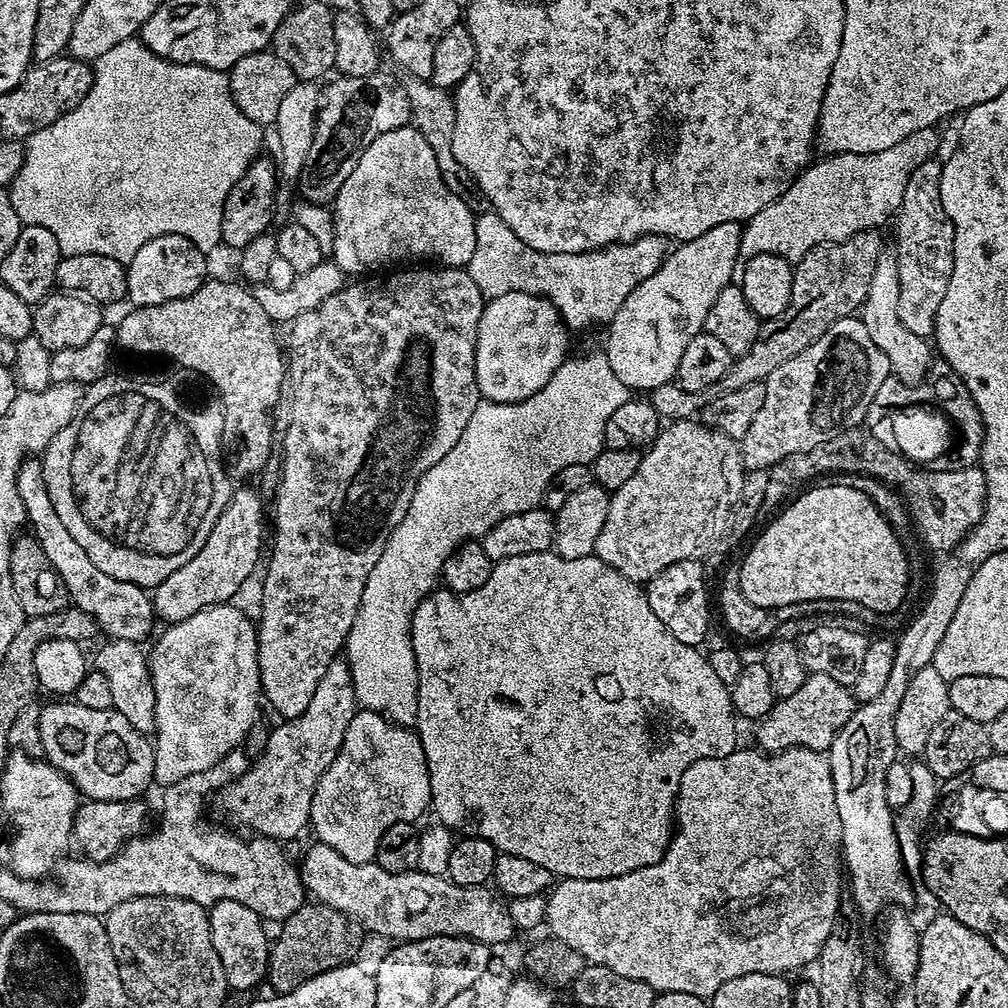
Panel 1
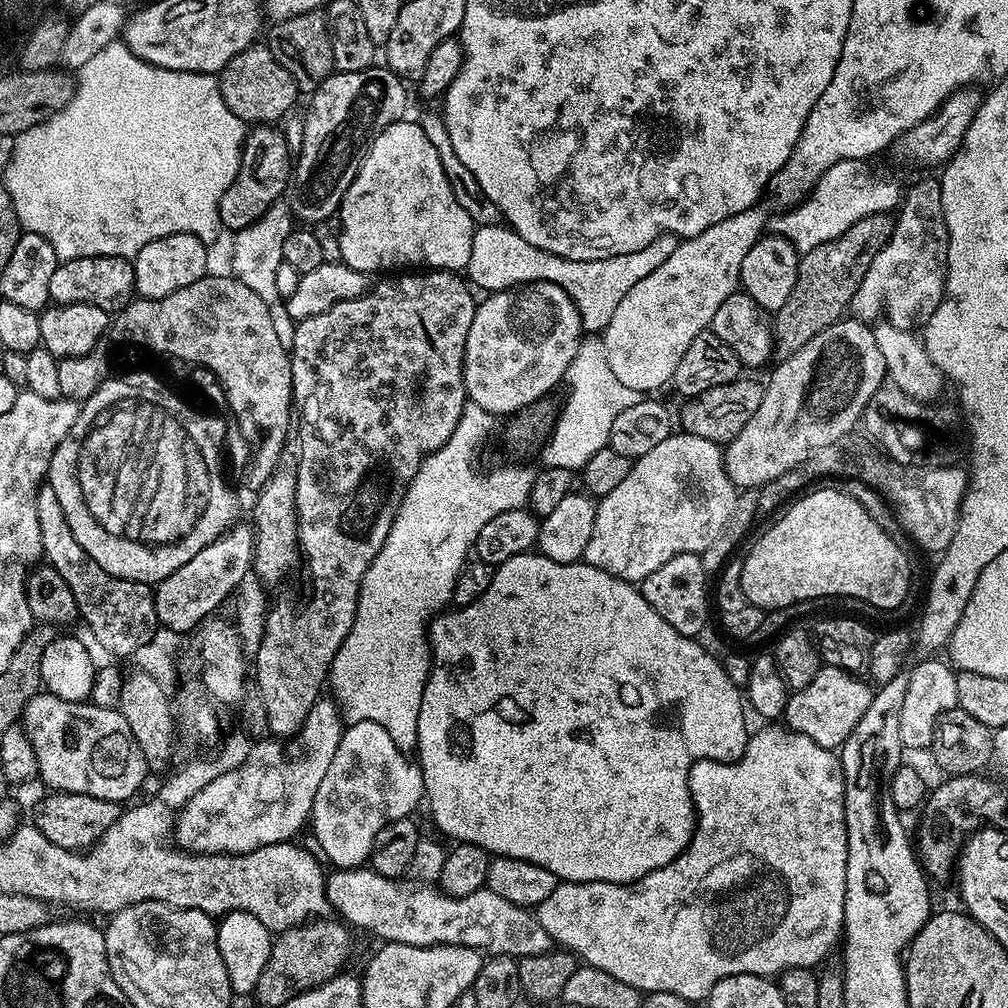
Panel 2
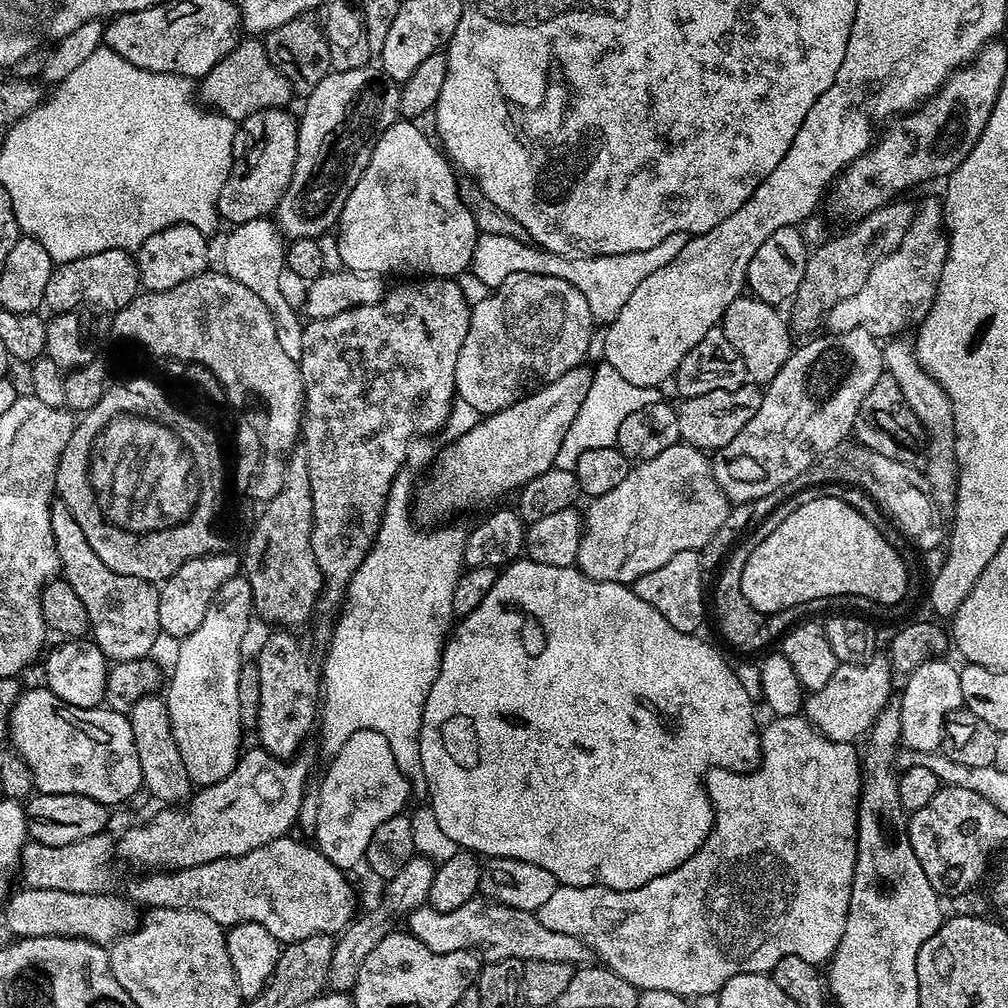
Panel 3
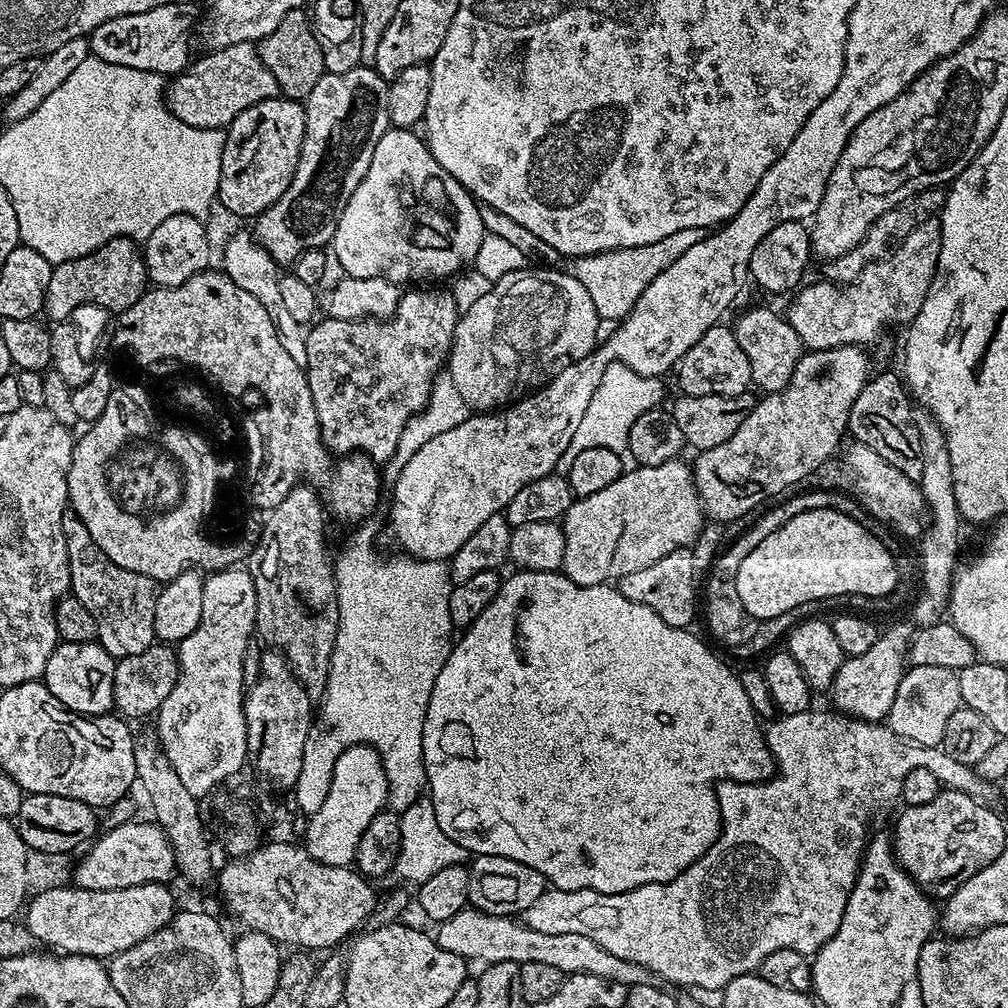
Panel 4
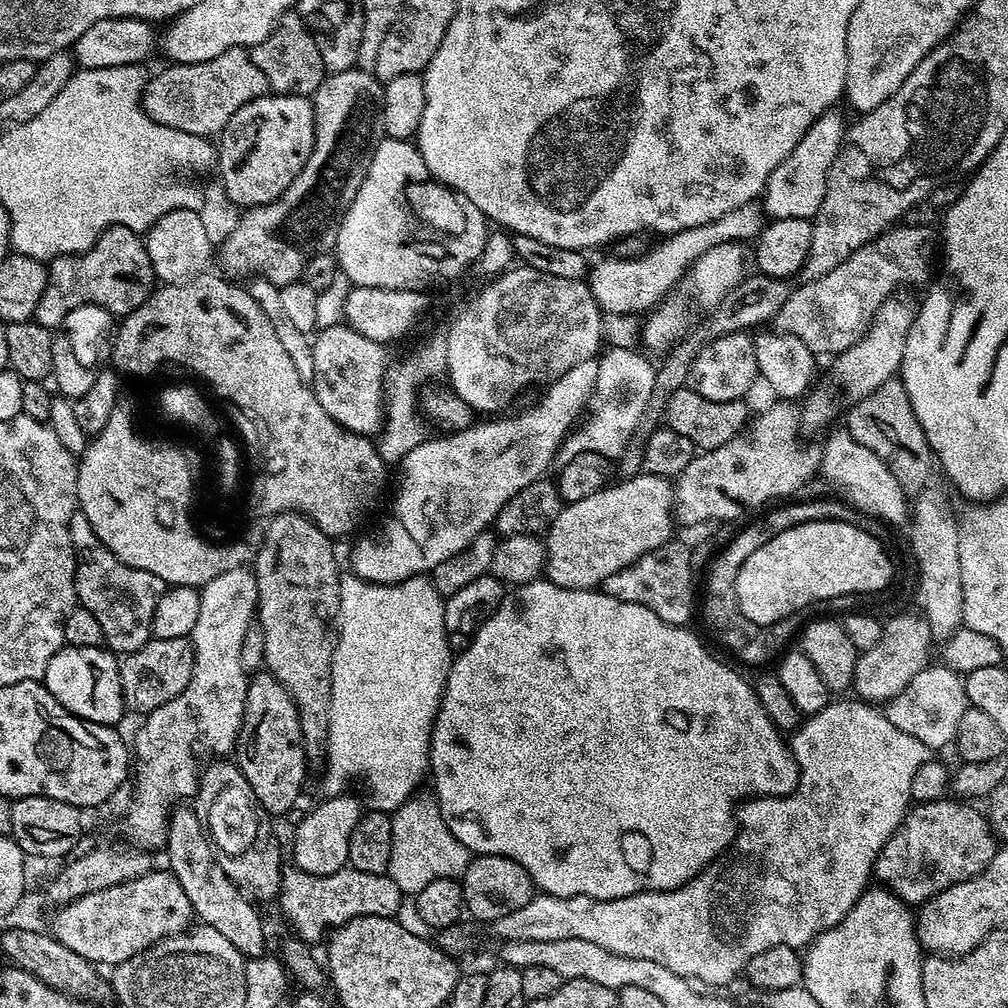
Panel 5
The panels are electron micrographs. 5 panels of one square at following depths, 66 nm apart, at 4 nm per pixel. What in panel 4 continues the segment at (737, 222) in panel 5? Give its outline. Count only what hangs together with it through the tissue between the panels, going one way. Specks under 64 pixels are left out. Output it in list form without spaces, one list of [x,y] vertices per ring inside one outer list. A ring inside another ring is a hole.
[[[687,228],[646,246],[618,248],[614,252],[598,252],[594,256],[577,256],[574,260],[574,272],[590,292],[601,321],[620,322],[638,302],[642,292],[675,260],[682,258],[682,254],[690,250],[690,246],[703,240],[705,235],[703,228]]]

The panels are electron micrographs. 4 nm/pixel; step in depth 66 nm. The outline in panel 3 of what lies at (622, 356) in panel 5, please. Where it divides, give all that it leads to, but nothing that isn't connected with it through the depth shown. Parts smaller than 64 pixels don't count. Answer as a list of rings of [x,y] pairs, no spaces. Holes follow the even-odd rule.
[[[605,362],[598,364],[596,373],[591,373],[588,381],[586,398],[581,402],[578,414],[570,422],[570,428],[562,438],[555,467],[575,469],[578,458],[586,450],[615,447],[618,426],[622,426],[622,418],[626,418],[626,414],[634,414],[634,410],[642,410],[642,406],[659,404],[663,401],[664,396],[659,387],[632,385],[611,364]]]

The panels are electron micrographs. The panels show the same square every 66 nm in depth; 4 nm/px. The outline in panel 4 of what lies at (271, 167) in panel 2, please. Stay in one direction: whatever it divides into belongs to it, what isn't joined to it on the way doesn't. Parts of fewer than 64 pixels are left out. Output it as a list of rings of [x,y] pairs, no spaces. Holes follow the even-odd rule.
[[[273,98],[238,114],[226,129],[218,204],[236,216],[249,218],[274,206],[298,170],[305,134],[304,104],[298,100]]]

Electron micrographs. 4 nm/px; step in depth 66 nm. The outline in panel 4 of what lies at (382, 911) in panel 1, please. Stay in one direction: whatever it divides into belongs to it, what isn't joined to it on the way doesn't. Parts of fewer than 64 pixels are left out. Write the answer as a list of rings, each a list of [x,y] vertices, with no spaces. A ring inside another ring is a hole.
[[[466,907],[454,918],[443,921],[439,925],[440,933],[434,939],[442,950],[450,950],[450,954],[463,956],[469,962],[484,960],[485,965],[494,962],[545,963],[557,967],[563,974],[585,972],[598,978],[606,978],[610,982],[622,982],[629,986],[649,983],[648,969],[634,962],[626,962],[608,950],[602,949],[581,934],[544,934],[541,931],[525,927],[519,919],[510,916],[492,916],[489,912],[479,912],[477,908]]]

